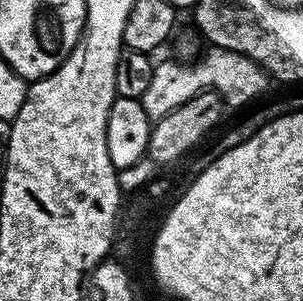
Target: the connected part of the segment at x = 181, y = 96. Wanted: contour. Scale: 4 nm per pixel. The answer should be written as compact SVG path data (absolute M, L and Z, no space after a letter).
M213 47L205 56L192 61L165 59L158 62L151 73L149 88L143 92L141 104L151 121L167 117L167 113L175 113L179 105L187 105L191 97L199 97L204 91L216 91L221 96L224 106L248 108L252 99L257 99L271 83L270 76L251 57L243 53L229 52L227 49Z

